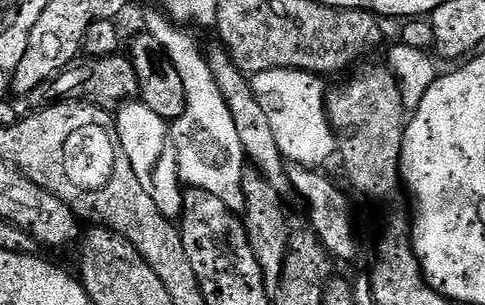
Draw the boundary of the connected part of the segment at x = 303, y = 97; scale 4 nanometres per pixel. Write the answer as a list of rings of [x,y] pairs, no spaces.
[[[272,70],[269,80],[259,80],[254,83],[255,92],[259,95],[260,99],[279,98],[279,114],[283,117],[281,145],[283,148],[283,157],[288,163],[298,164],[308,168],[323,168],[323,165],[331,157],[336,157],[337,134],[331,128],[331,121],[327,119],[327,95],[323,82],[324,79],[320,75],[307,74],[304,70]]]

